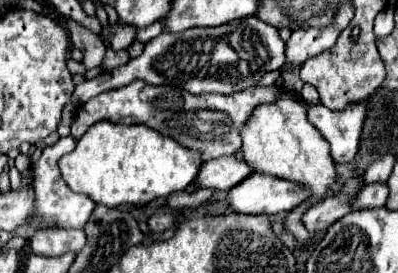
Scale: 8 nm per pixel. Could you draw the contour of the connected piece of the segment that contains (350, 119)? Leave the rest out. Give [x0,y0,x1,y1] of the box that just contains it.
[305,102,367,164]

